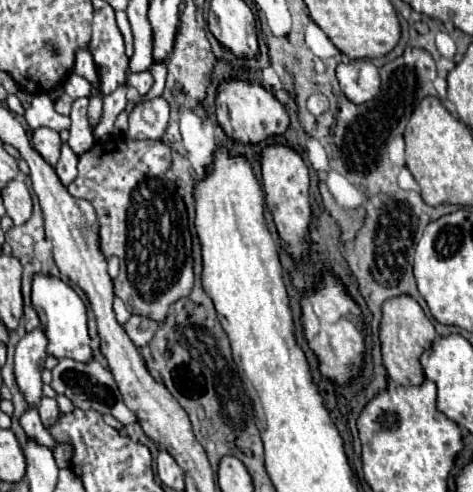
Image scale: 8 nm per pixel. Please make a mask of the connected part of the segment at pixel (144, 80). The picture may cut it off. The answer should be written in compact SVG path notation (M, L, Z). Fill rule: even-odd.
M149 71L129 73L129 75L127 75L127 83L133 85L133 87L139 91L139 95L145 95L145 93L151 89L151 85L153 85L153 77L151 77Z

